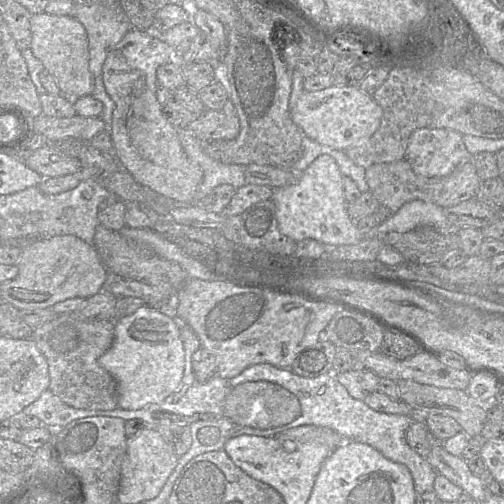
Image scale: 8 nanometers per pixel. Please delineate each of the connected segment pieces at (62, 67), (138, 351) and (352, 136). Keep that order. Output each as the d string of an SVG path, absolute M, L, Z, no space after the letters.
M47 13L33 14L30 24L32 36L29 49L55 78L62 95L69 99L90 95L94 89L94 77L89 69L88 37L84 26L71 15Z
M151 306L114 321L114 340L99 364L116 382L118 407L141 409L163 402L178 391L184 376L184 350L180 322Z
M336 86L305 91L291 110L291 118L305 134L321 145L345 151L371 137L379 128L383 110L373 97L358 86Z

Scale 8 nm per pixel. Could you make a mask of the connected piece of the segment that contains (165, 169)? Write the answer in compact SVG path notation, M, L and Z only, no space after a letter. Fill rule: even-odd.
M131 29L113 46L102 67L106 92L115 103L109 128L114 156L140 184L153 191L185 203L191 203L202 181L201 167L185 153L177 127L163 112L157 100L157 68L174 58L174 50L145 31Z

